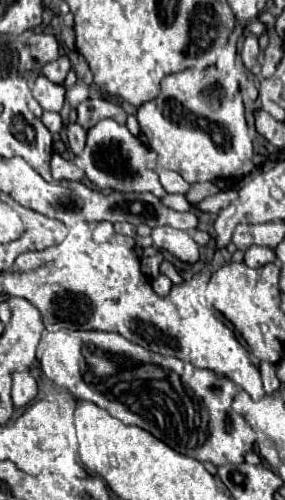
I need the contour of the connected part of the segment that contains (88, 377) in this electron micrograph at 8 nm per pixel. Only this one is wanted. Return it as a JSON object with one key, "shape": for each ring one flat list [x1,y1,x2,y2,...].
{"shape":[[62,329,62,331,58,331,58,333,46,331,46,335,48,335,48,343,46,343,44,351,42,351,40,367,42,367,44,375,46,375,50,381,54,381,54,383,60,385,60,387,66,387,76,399,92,401,92,403,96,403,98,407,106,409,112,417,120,419,122,423,126,423,126,425,138,425,138,427,150,431,154,437,158,437,160,441,164,441,164,443,170,445,172,449,176,449,178,453,188,455,188,457,194,457,194,459,198,459,198,461,202,461,202,463,204,463,204,461,210,461,210,463,214,463,216,467,220,467,220,465,224,465,224,463,242,463,242,461,244,461,244,455,246,455,248,451,254,449,256,433,250,429,250,425,248,425,236,411,232,411,232,399,234,399,234,395,238,393,238,387,236,387,230,379,220,377,220,375,216,375,216,373,212,373,212,371,208,371,208,369,192,367,192,365,180,361,178,357,166,357,166,355,148,351,148,349,144,349,144,347,140,347,140,345,130,343,128,339,124,339,124,337,118,335,118,333,104,333,104,331,68,331,68,329]]}

